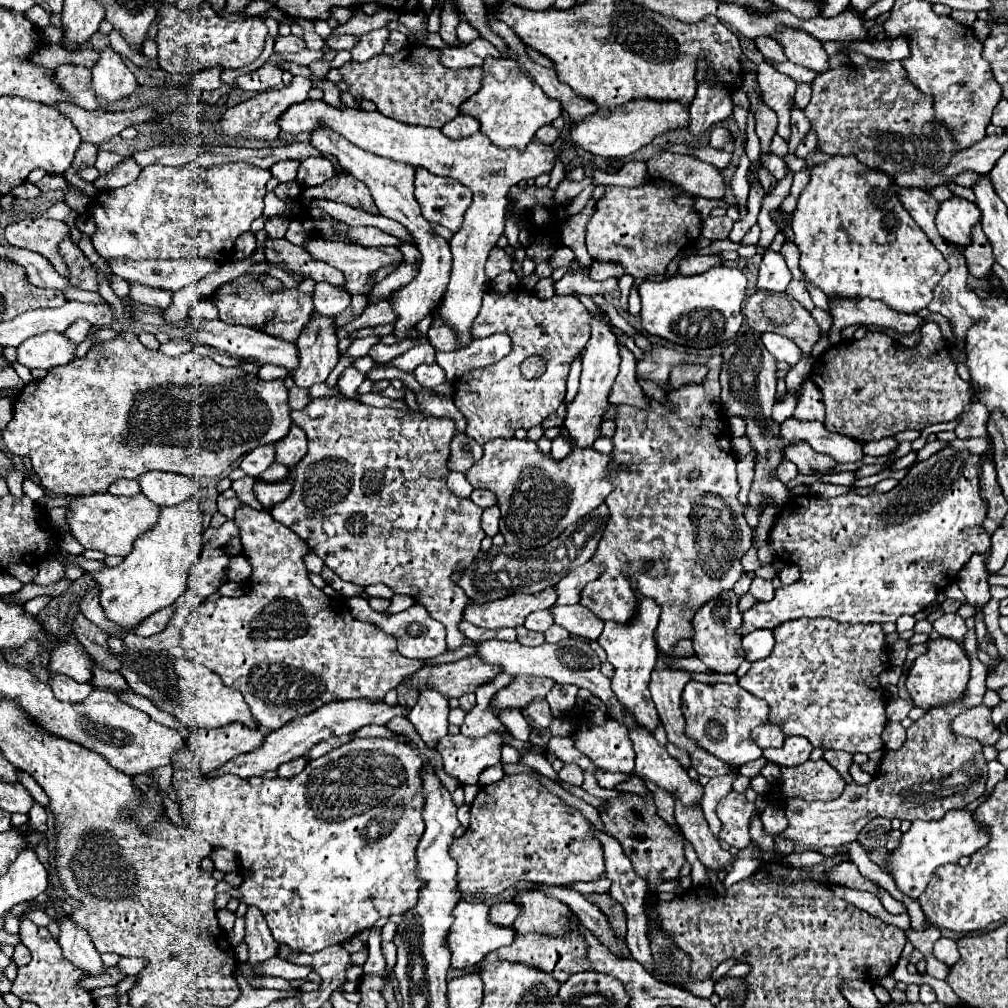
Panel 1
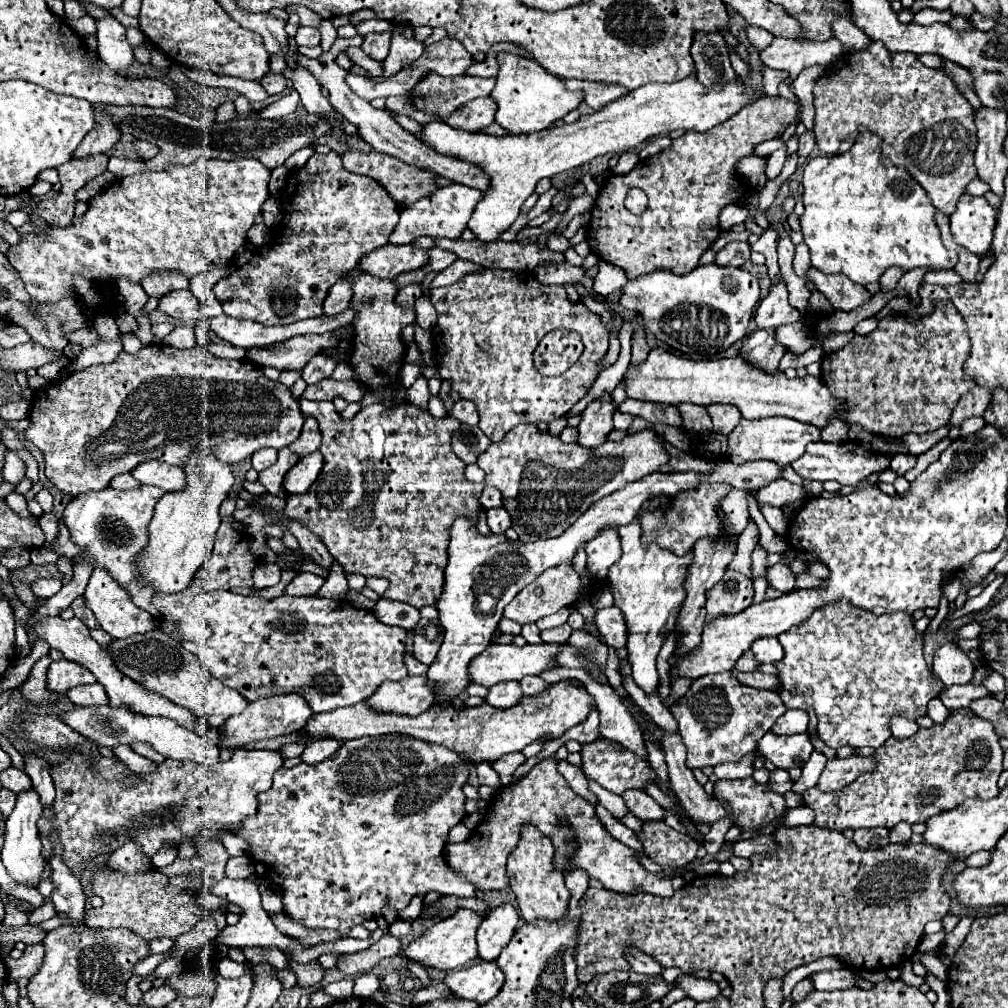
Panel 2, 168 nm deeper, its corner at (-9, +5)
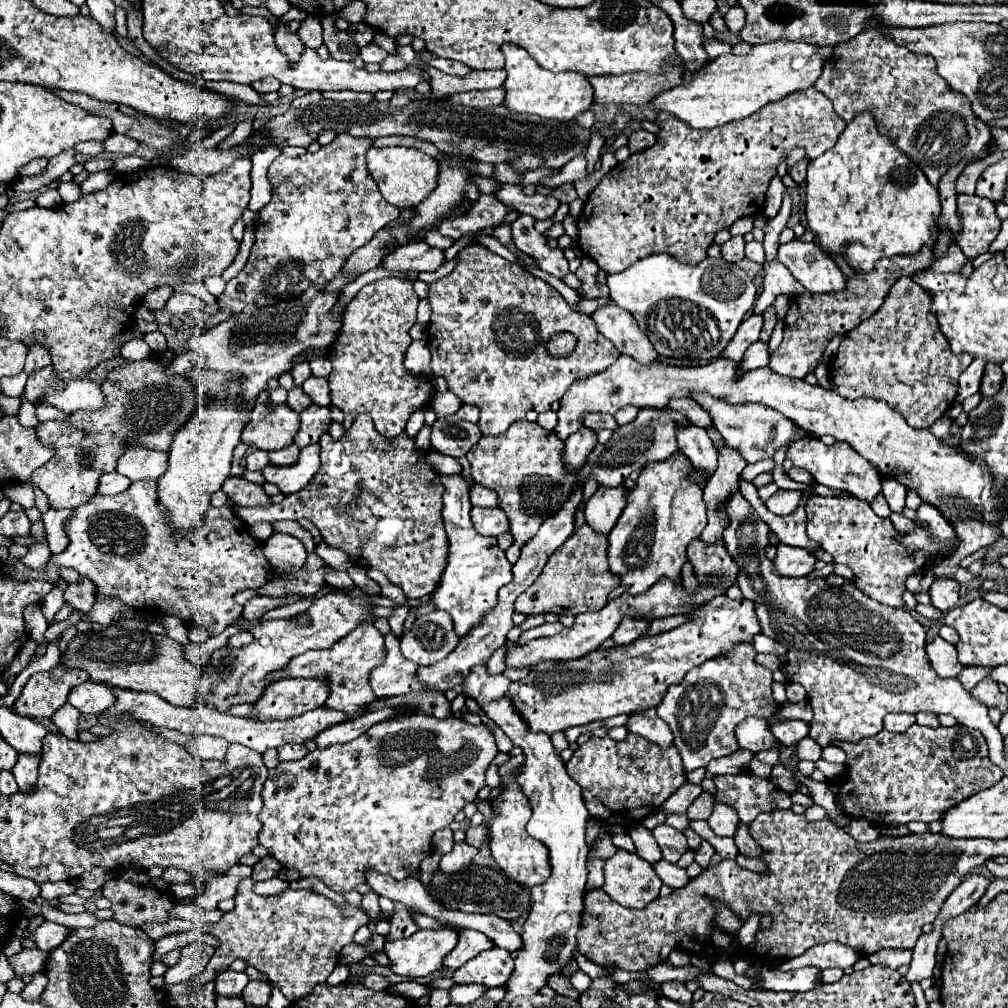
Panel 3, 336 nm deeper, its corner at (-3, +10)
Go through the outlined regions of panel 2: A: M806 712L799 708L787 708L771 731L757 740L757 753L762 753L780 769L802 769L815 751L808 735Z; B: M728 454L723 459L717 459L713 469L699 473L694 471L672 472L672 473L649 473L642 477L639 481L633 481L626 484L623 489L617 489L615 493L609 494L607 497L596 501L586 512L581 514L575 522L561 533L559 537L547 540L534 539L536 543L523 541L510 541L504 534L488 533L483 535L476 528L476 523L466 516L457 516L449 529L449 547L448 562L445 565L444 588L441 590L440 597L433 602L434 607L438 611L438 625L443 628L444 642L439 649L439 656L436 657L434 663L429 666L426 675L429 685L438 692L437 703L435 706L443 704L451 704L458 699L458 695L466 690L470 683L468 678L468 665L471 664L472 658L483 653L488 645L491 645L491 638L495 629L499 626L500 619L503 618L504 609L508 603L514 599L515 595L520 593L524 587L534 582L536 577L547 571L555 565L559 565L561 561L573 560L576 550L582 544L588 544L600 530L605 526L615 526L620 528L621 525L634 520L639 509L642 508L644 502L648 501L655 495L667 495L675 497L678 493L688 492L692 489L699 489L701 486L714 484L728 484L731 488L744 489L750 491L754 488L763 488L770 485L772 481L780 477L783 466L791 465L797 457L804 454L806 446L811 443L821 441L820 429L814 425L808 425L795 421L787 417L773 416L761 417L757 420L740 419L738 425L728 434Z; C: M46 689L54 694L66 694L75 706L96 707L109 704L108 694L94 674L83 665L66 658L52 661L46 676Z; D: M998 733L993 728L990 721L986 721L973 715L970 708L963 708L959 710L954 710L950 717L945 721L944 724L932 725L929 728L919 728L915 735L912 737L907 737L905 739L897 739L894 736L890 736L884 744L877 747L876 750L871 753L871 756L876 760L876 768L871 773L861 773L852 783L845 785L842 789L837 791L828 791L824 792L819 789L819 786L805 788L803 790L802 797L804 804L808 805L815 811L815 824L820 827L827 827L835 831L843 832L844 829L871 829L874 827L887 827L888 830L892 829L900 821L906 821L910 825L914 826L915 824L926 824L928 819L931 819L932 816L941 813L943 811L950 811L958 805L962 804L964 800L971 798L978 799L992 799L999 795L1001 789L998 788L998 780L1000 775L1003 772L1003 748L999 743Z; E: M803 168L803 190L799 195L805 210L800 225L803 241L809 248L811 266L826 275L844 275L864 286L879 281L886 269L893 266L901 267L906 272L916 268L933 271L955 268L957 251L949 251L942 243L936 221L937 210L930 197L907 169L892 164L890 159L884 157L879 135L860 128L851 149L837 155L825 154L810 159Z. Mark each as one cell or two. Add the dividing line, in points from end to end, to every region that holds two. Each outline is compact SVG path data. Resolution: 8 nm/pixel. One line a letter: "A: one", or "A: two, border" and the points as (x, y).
A: two, border (771, 731), (778, 735), (795, 735), (807, 732)
B: two, border (726, 458), (736, 464), (760, 459), (771, 460), (782, 466)
C: two, border (96, 682), (79, 684), (70, 688), (65, 693)
D: one
E: one

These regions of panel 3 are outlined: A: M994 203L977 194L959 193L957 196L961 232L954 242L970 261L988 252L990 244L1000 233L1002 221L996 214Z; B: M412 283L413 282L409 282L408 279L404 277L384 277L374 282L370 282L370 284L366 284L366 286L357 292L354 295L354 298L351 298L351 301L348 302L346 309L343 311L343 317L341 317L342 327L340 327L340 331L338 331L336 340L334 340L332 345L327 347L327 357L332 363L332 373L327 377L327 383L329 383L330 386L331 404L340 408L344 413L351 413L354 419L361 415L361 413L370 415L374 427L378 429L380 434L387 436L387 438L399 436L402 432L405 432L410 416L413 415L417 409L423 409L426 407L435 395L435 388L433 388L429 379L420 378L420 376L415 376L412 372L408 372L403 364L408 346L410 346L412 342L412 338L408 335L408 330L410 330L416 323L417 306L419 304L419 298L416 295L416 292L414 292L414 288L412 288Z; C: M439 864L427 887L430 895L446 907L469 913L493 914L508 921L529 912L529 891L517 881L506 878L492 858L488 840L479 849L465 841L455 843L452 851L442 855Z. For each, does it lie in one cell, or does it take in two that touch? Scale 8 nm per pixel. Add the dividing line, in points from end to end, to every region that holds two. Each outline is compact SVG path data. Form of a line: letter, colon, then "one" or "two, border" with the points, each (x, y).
A: one
B: one
C: two, border (478, 849), (472, 859), (459, 871), (454, 873), (438, 871)

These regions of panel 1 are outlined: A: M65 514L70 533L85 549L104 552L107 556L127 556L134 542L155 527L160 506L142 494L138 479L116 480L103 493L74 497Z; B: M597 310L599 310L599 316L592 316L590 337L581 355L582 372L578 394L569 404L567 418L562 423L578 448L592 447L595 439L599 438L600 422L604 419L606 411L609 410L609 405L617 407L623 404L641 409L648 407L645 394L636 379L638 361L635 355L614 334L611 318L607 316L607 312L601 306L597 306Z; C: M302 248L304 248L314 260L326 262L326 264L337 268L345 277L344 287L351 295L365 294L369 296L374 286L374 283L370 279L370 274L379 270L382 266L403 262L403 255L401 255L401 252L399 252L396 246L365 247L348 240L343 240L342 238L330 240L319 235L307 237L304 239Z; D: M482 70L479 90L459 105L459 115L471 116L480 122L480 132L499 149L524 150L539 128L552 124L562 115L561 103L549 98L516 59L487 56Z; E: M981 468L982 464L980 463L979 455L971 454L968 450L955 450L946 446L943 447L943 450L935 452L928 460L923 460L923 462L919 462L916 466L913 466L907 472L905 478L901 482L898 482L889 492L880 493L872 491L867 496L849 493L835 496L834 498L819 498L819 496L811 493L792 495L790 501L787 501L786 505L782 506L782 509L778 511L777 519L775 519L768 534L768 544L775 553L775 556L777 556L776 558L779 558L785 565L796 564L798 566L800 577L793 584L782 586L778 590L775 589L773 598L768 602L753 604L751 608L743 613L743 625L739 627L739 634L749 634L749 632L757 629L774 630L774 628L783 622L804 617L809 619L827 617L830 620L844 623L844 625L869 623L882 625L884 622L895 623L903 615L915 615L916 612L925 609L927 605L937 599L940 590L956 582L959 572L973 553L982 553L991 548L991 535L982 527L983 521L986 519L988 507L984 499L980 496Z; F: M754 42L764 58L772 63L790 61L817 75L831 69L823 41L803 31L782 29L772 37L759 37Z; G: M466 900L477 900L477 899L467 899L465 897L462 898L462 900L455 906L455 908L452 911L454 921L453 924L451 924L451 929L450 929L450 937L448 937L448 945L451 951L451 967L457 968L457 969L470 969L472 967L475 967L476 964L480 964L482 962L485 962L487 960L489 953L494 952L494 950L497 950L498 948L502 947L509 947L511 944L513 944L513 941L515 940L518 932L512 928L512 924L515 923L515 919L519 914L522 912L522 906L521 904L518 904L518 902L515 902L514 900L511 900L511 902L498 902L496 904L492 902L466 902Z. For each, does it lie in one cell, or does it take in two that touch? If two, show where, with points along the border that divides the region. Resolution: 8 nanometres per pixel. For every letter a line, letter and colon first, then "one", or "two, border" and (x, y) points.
A: two, border (105, 491), (115, 495), (131, 496), (141, 494)
B: two, border (618, 339), (616, 345), (619, 355), (619, 366), (607, 397), (609, 404)
C: one
D: one
E: one
F: two, border (771, 37), (775, 38), (782, 45), (788, 60)
G: two, border (491, 902), (489, 905), (489, 918), (498, 925), (511, 927)

